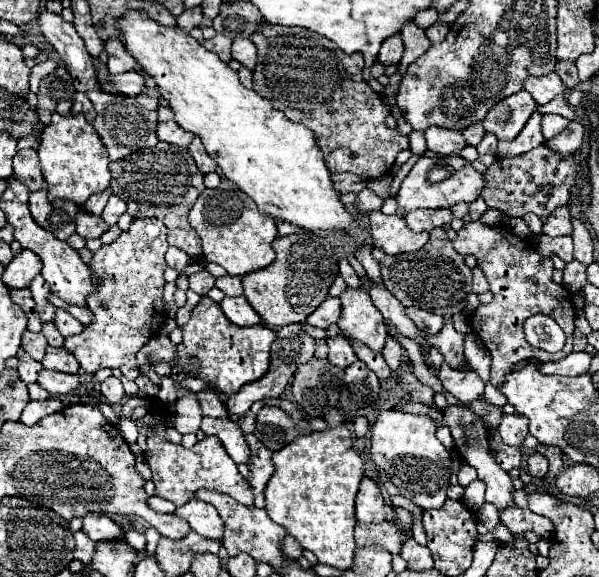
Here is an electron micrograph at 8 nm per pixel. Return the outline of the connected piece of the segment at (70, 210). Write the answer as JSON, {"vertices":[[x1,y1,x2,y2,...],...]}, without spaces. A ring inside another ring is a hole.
{"vertices":[[41,189,37,193,31,193,29,209,31,209,35,223,51,231,57,239,65,241,71,233,75,233,75,215,77,215,75,203,67,203,67,201,51,203,47,199,47,191]]}

